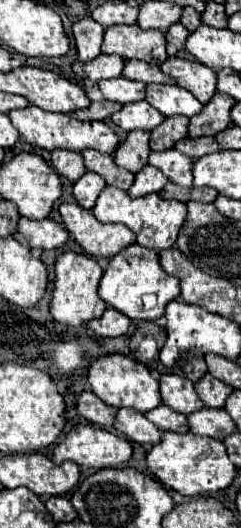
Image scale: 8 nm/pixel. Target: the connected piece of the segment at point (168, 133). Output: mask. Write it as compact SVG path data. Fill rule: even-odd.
M169 116L165 118L157 128L149 132L149 146L151 150L167 150L173 148L173 144L181 138L187 138L187 116Z

